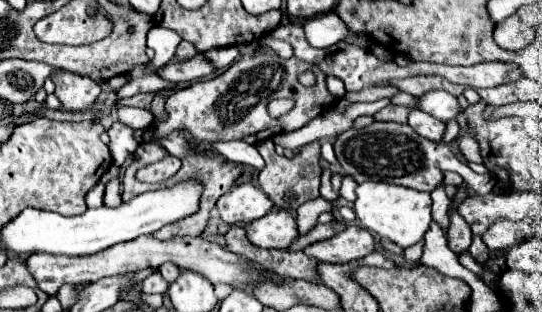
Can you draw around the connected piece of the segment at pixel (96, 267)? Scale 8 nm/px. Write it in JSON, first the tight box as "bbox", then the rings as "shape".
{"bbox":[25,235,283,295],"shape":[[[145,235],[145,237],[137,237],[129,243],[113,245],[97,255],[87,255],[87,257],[79,257],[79,259],[67,259],[61,255],[31,255],[25,259],[25,265],[27,265],[27,271],[33,275],[33,279],[37,281],[37,287],[41,291],[45,291],[47,295],[55,295],[59,291],[59,287],[65,283],[95,283],[97,279],[109,277],[109,275],[141,271],[147,267],[155,269],[167,261],[173,261],[183,271],[195,271],[195,273],[207,277],[215,285],[225,283],[231,287],[241,287],[245,291],[251,291],[253,287],[257,287],[263,281],[271,281],[277,285],[283,283],[281,275],[273,275],[271,271],[257,269],[243,257],[231,253],[227,247],[207,241],[203,237],[177,237],[177,239],[169,239],[169,241],[157,241],[151,235]]]}

